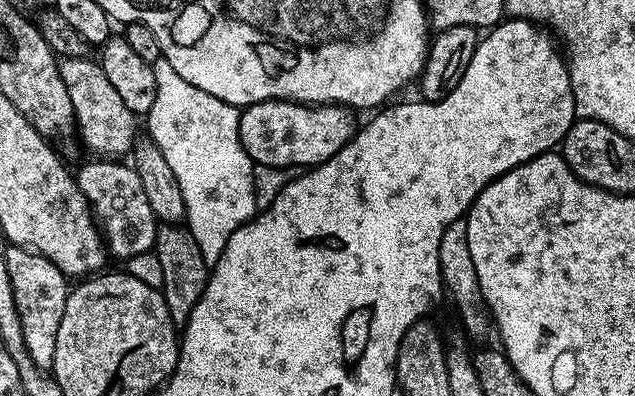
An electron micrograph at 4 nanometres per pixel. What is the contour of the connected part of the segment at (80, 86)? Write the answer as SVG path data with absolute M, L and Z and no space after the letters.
M88 58L84 60L62 59L61 77L67 86L67 94L71 94L71 103L76 116L76 131L80 134L81 140L90 148L97 152L101 158L121 158L121 156L134 147L138 139L137 122L138 117L124 104L123 98L119 98L115 86L103 74L100 63L96 59Z

